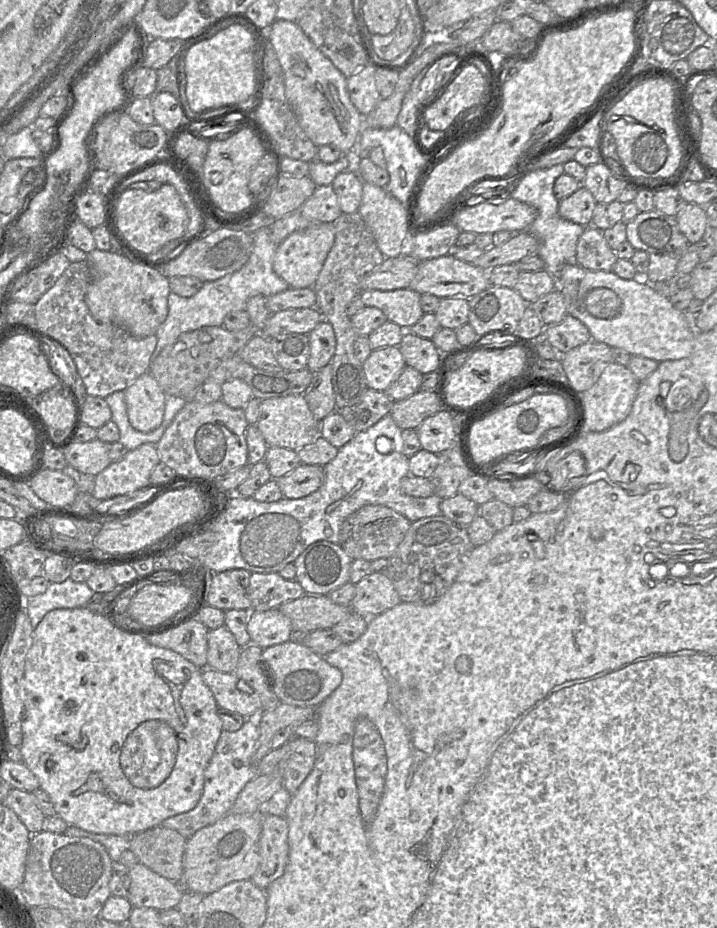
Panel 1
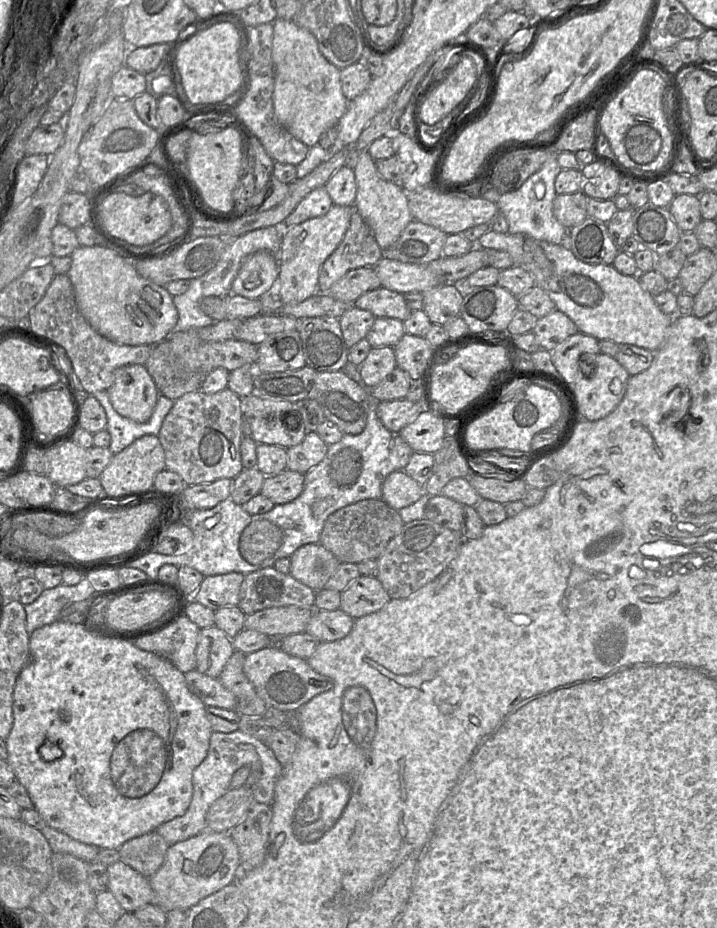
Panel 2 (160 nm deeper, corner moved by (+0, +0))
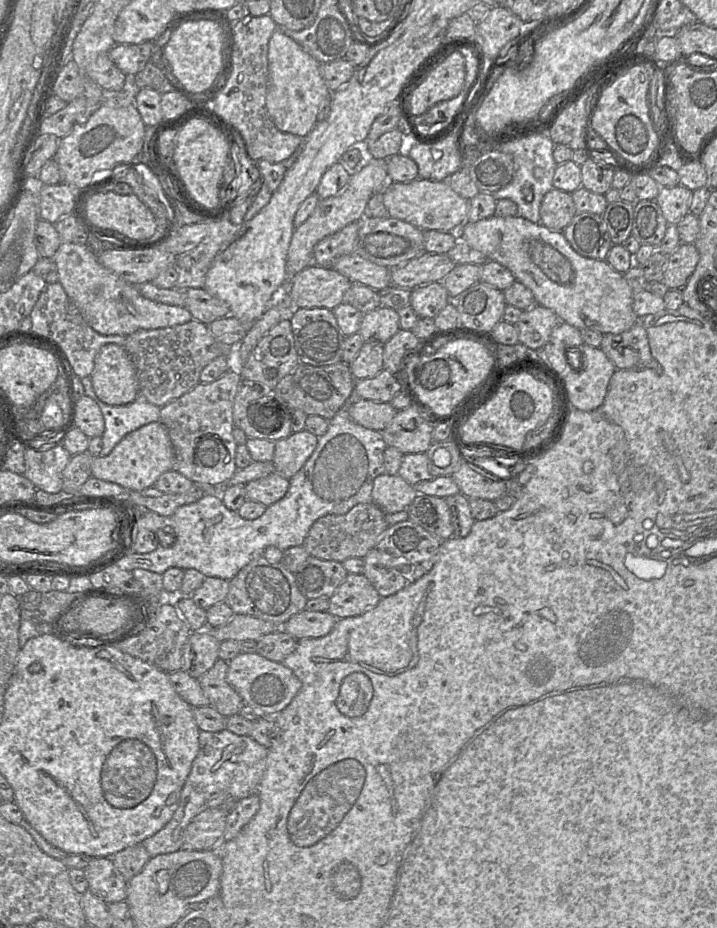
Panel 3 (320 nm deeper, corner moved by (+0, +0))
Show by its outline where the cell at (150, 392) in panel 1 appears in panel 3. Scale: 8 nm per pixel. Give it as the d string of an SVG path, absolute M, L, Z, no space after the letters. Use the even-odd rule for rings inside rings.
M117 344L101 347L90 378L97 397L107 405L125 405L139 395L136 369L124 347Z

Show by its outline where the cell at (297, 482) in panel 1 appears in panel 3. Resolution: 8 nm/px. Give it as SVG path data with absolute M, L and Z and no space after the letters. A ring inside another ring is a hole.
M274 471L245 485L246 500L260 502L266 507L283 498L289 488L289 479Z

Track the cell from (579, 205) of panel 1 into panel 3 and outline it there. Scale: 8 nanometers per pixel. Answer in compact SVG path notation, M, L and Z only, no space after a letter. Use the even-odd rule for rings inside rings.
M553 187L542 198L540 223L550 230L562 231L576 213L571 193Z

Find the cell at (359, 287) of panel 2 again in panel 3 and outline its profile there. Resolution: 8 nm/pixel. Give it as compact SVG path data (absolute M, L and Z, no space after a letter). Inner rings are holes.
M311 264L290 279L290 296L295 308L328 308L334 310L343 303L344 295L349 290L353 282L332 267L321 267Z

